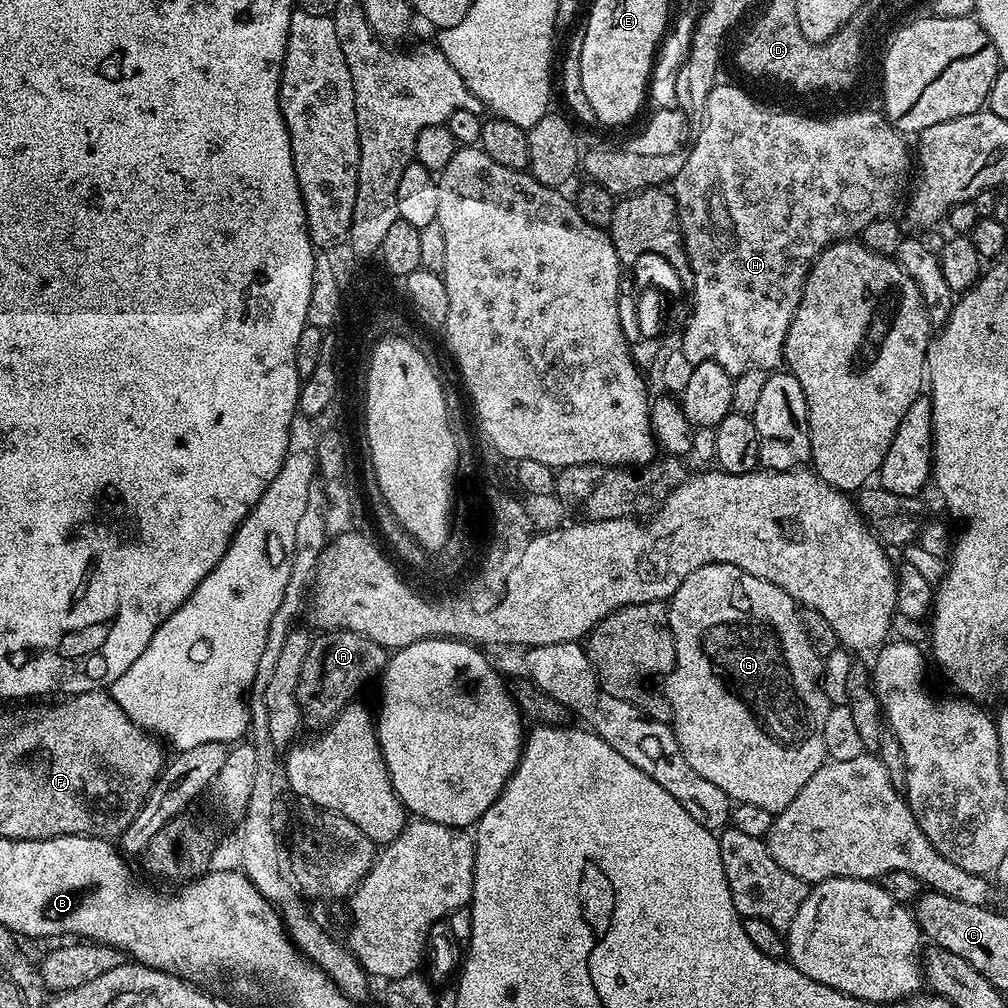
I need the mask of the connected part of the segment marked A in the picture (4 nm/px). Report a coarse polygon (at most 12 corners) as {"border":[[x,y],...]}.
{"border":[[362,634],[317,635],[296,691],[307,727],[383,673],[389,653]]}

